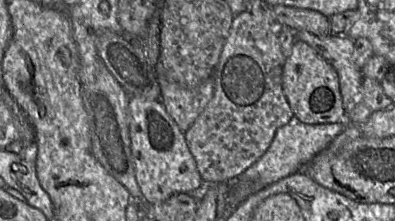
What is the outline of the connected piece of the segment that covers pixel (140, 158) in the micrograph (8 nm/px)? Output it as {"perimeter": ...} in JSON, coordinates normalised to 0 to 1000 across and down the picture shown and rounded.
{"perimeter":[[[329,439],[329,620],[342,733],[342,796],[372,923],[413,914],[441,878],[499,860],[519,828],[499,769],[468,611],[405,457]]]}

